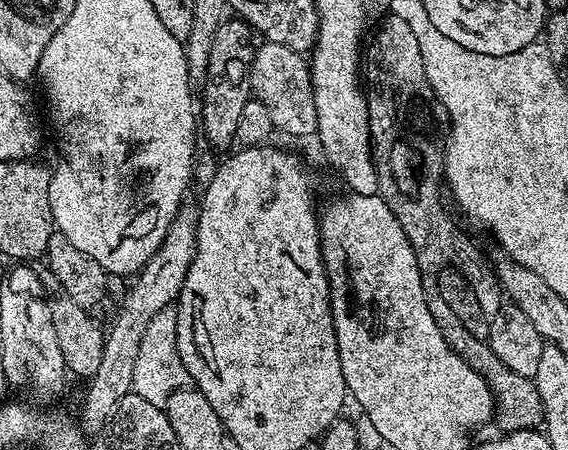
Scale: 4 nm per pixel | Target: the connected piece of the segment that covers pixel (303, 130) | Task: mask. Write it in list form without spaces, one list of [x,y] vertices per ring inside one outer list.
[[[268,42],[262,45],[262,48],[258,47],[254,51],[253,60],[249,64],[252,99],[267,106],[267,114],[271,114],[271,122],[278,133],[312,137],[317,131],[317,111],[306,57],[287,46]]]

